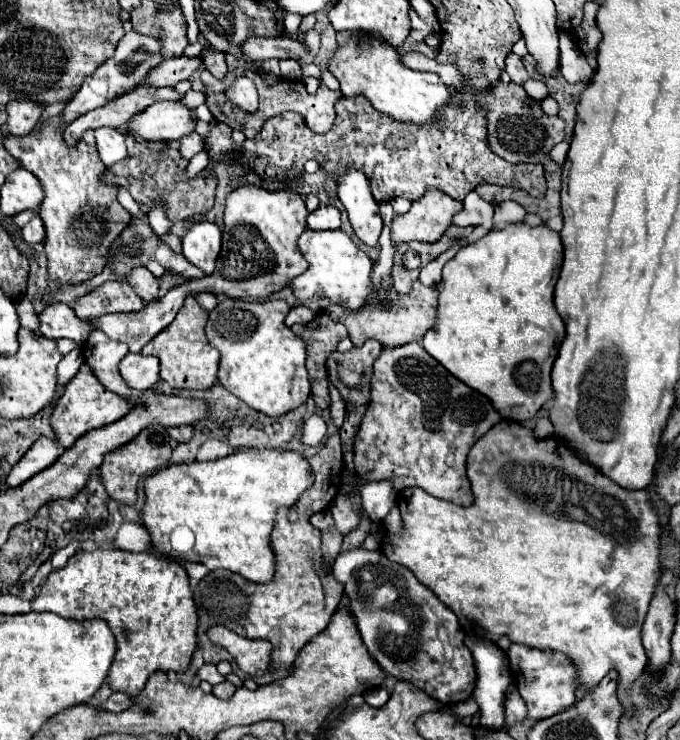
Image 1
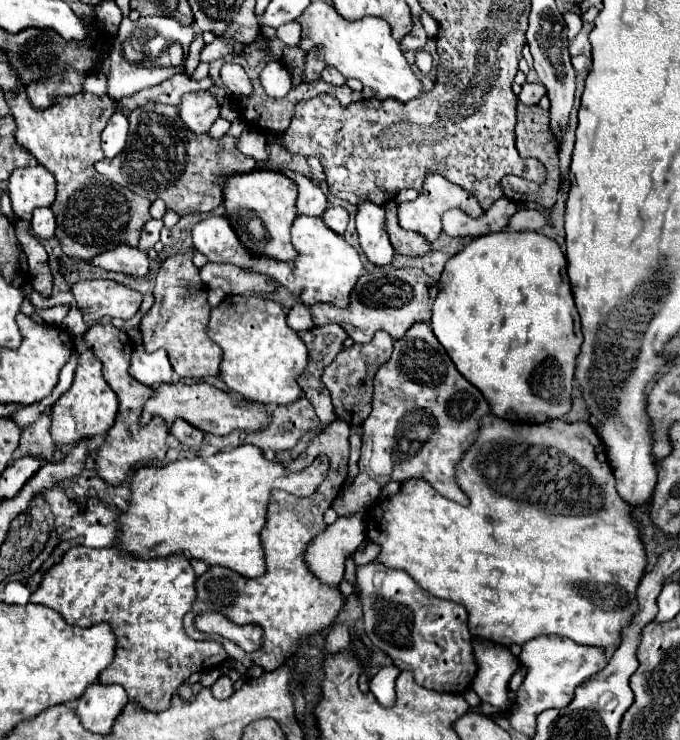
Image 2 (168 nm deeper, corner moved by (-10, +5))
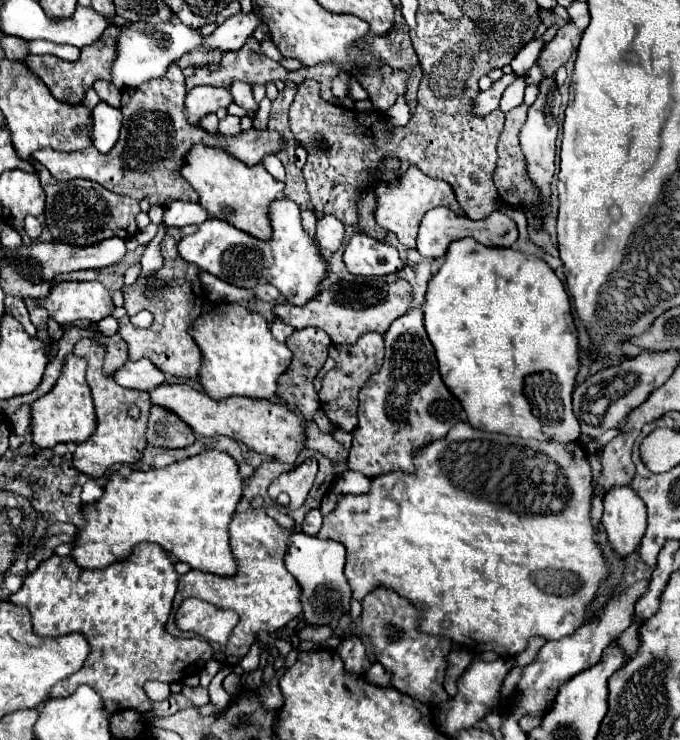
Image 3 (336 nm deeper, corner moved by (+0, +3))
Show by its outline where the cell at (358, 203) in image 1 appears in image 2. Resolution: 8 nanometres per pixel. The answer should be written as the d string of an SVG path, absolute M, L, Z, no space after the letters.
M364 202L362 206L358 206L356 232L358 232L360 248L364 250L364 256L372 264L386 266L394 260L394 248L388 240L386 224L384 224L384 210L380 206L370 204L370 202Z

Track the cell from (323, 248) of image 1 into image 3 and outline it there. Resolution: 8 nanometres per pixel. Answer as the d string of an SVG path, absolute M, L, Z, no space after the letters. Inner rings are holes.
M288 198L274 200L270 206L270 220L274 236L270 242L262 242L246 232L240 232L238 228L230 226L224 220L208 218L204 224L198 226L196 234L184 236L180 240L178 252L186 262L196 264L198 268L218 276L228 284L240 288L254 288L258 280L270 282L280 290L280 294L290 304L304 306L320 294L322 282L328 278L330 264L322 256L316 240L302 228L300 208L296 202ZM258 264L260 264L260 276L258 276Z

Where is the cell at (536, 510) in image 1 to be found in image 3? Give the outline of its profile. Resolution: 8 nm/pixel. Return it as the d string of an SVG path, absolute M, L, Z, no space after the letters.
M468 422L456 424L446 438L420 448L414 458L416 476L404 472L390 472L384 476L372 478L372 488L368 494L352 496L346 494L338 500L336 510L330 516L324 516L322 530L316 534L320 538L332 538L346 546L346 568L344 574L352 586L352 596L362 600L372 588L388 586L400 596L408 598L412 604L422 608L420 630L430 634L442 634L452 638L456 644L462 644L470 652L496 652L502 658L512 658L528 648L530 638L542 636L544 640L560 640L572 636L578 628L586 624L586 612L596 598L600 584L610 576L608 560L602 554L600 544L594 540L594 526L590 520L592 514L592 476L586 450L576 442L556 442L556 440L524 440L516 436L492 434L472 428Z

